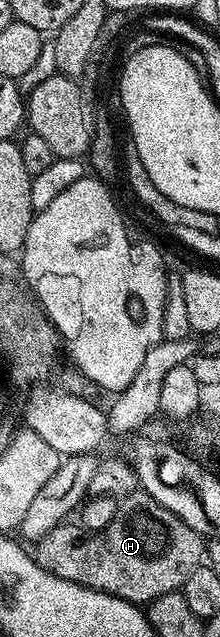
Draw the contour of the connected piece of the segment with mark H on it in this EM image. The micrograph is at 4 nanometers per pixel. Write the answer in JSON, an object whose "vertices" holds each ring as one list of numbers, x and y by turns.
{"vertices":[[135,491,118,501,116,515,106,529,100,532,87,531,78,523,58,524,36,542,32,556,40,567,44,567,44,571,60,579,68,579,68,583,76,583,125,601,133,601,135,605,142,607,160,595,181,590,188,575,192,575,192,571,203,564,204,538,201,533,192,531,188,523,172,515,168,507,156,503,152,495]]}

